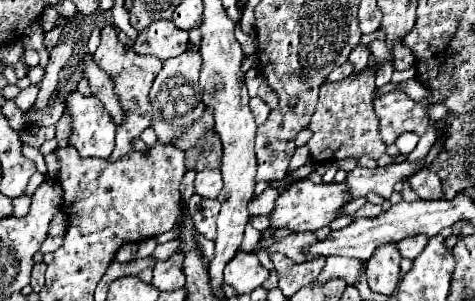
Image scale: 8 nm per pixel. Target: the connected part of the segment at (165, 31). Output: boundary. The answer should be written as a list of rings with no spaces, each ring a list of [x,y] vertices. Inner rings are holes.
[[[156,20],[150,28],[144,28],[136,42],[134,52],[138,54],[152,54],[160,60],[174,58],[186,50],[188,32],[176,28],[170,20]]]

